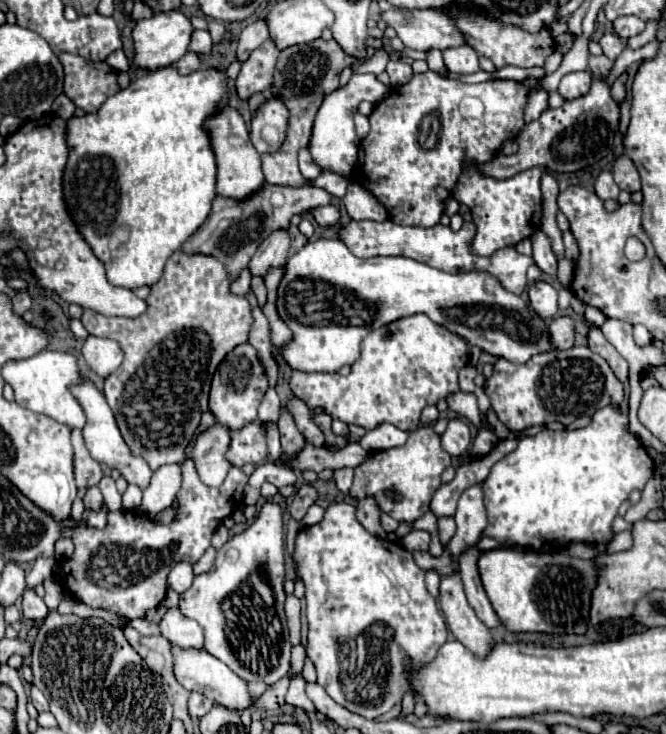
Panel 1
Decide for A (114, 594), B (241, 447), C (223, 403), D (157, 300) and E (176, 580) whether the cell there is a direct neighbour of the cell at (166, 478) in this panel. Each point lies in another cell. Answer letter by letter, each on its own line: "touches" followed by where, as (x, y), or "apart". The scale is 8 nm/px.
A: touches (181, 480)
B: apart
C: apart
D: touches (165, 464)
E: apart

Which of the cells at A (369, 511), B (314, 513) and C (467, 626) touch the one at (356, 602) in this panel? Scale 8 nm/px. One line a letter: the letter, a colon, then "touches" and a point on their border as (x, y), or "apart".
A: touches (365, 527)
B: touches (316, 523)
C: touches (443, 616)

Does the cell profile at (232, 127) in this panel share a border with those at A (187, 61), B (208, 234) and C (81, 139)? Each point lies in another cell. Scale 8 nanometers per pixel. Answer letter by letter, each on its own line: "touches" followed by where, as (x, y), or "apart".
A: apart
B: touches (237, 199)
C: touches (212, 146)

